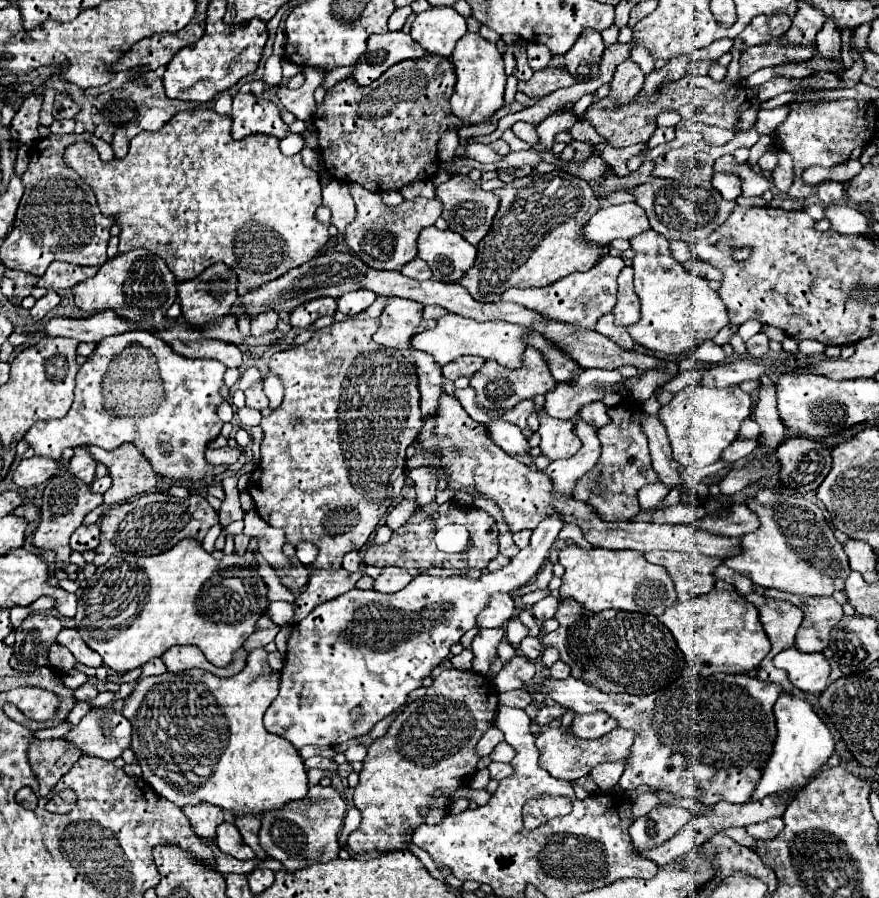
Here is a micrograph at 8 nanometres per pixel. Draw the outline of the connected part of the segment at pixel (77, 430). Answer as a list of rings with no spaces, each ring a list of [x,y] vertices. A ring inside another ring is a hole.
[[[132,330],[116,336],[102,338],[96,344],[96,350],[80,366],[76,376],[74,404],[62,420],[36,422],[24,436],[24,440],[34,448],[38,456],[50,456],[60,460],[64,448],[96,444],[104,450],[116,450],[124,442],[134,444],[140,454],[150,462],[154,474],[172,478],[172,480],[202,480],[226,470],[226,466],[212,466],[204,458],[208,442],[214,440],[222,430],[222,420],[216,414],[216,408],[224,402],[220,388],[224,386],[222,376],[226,366],[214,360],[190,360],[174,354],[160,338],[144,330]],[[170,442],[172,454],[162,454],[160,444]]]

